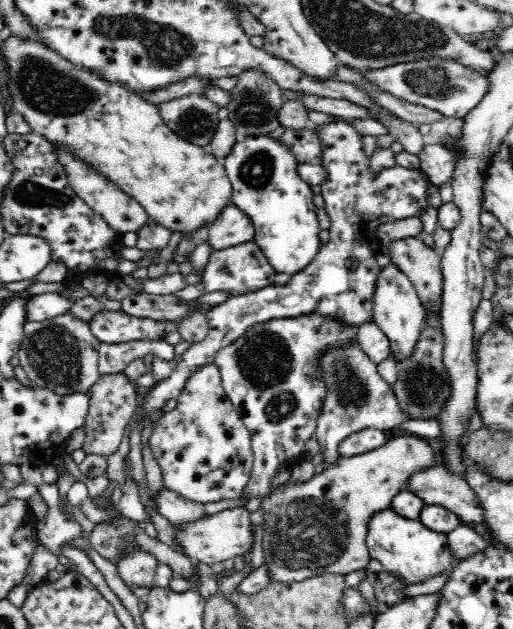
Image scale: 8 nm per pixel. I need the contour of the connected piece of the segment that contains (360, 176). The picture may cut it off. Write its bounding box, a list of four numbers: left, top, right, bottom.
[138,118,430,432]

